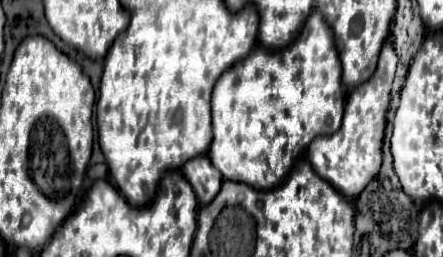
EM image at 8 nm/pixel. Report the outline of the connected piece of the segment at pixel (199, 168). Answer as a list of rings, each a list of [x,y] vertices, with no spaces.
[[[208,154],[190,158],[184,164],[184,176],[188,178],[190,186],[194,188],[200,206],[206,206],[220,192],[222,174],[220,174],[220,170],[216,170],[216,166],[212,166],[212,160],[208,158]]]

